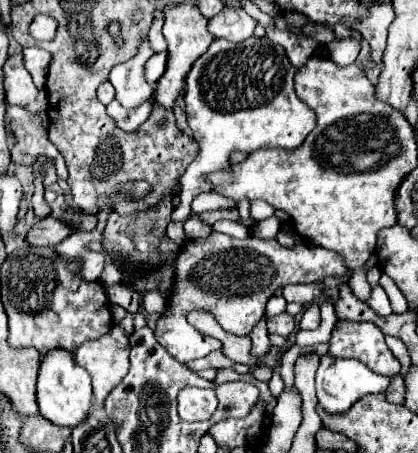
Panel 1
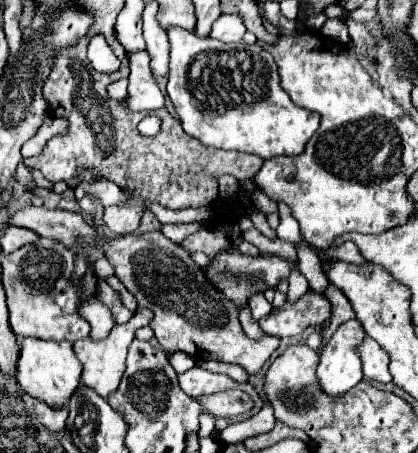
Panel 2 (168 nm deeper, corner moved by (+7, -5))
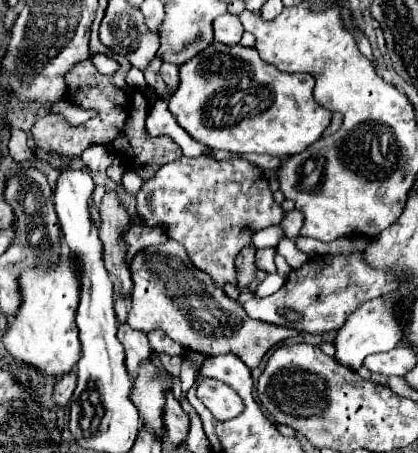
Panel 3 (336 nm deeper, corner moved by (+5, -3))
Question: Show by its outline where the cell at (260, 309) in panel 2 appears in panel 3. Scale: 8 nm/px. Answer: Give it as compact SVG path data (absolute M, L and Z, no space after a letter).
M245 246L237 260L235 260L235 268L237 268L237 286L239 288L247 288L257 280L257 266L255 266L255 246Z

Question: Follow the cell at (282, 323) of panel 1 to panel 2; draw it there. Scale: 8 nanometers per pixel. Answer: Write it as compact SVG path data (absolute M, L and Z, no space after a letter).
M307 290L299 300L285 302L281 308L273 308L269 316L259 320L259 326L265 334L271 336L299 336L309 326L321 326L331 318L331 302L315 292Z

